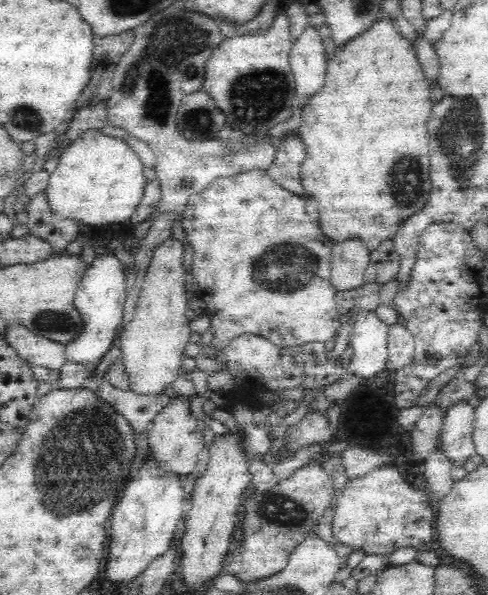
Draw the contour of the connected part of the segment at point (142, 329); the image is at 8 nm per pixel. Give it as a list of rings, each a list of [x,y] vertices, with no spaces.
[[[170,238],[154,248],[150,265],[146,269],[134,317],[119,331],[119,347],[115,350],[122,358],[122,369],[126,374],[127,389],[134,395],[163,395],[164,389],[172,387],[182,373],[182,360],[186,357],[186,345],[190,341],[192,328],[184,312],[188,309],[185,271],[182,264],[187,260],[187,246],[182,241]]]

